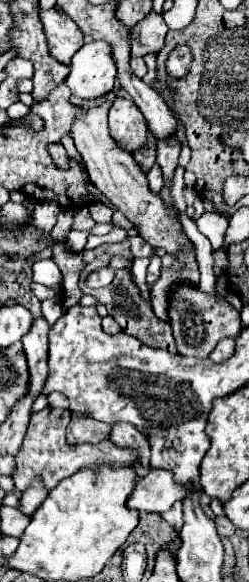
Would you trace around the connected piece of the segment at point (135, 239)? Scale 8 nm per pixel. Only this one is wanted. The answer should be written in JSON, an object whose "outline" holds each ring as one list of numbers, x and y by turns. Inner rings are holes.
{"outline":[[129,235,129,243,131,243,131,253,135,257,151,257,153,255,153,247,149,243,145,243,139,235]]}

